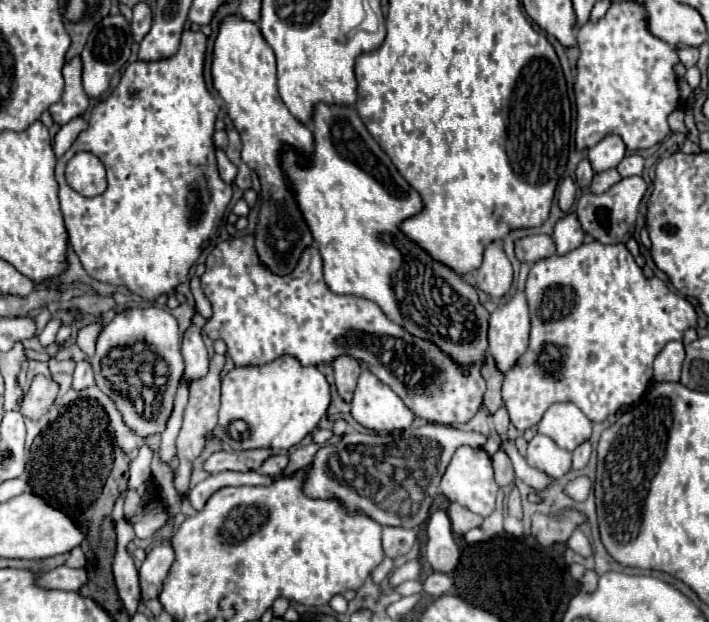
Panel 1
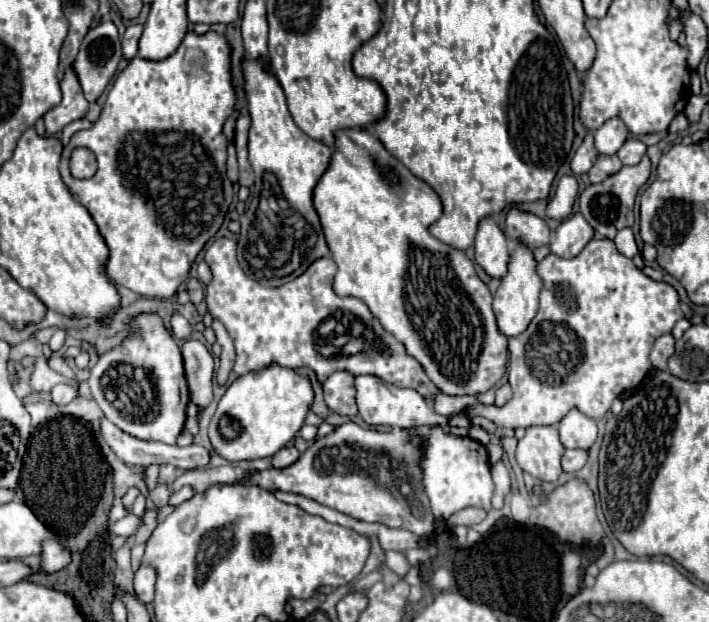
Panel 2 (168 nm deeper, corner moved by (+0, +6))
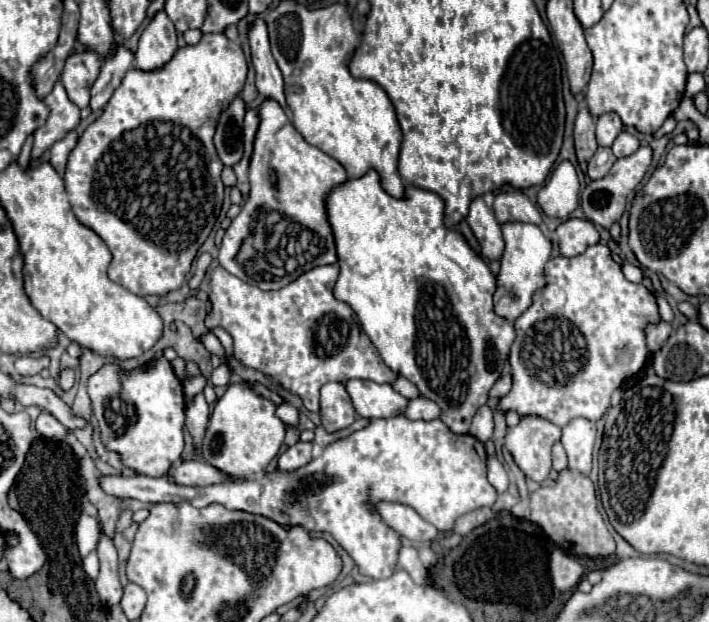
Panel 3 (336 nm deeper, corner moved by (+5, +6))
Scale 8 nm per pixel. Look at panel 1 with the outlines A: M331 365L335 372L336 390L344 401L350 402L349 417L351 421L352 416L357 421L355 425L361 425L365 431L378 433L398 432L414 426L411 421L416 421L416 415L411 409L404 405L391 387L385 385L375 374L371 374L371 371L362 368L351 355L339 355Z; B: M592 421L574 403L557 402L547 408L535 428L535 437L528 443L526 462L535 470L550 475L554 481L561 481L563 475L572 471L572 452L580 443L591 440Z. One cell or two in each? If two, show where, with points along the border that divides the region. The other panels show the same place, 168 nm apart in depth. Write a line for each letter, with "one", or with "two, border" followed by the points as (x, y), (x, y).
A: two, border (362, 368), (356, 381), (351, 401)
B: two, border (536, 433), (539, 432), (550, 436), (563, 449), (571, 452)

